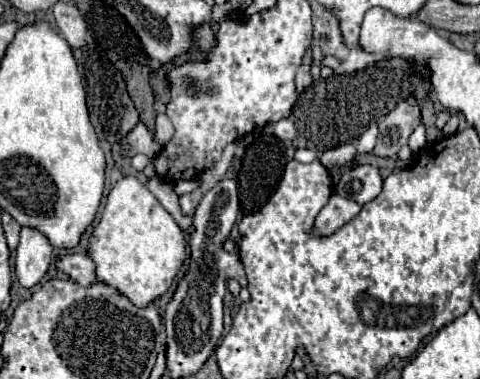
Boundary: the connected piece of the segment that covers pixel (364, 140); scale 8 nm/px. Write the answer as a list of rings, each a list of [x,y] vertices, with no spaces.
[[[371,123],[371,127],[367,127],[367,131],[359,137],[359,145],[357,145],[357,149],[359,149],[359,155],[363,155],[363,153],[371,153],[371,149],[375,147],[375,137],[377,137],[377,123]]]

